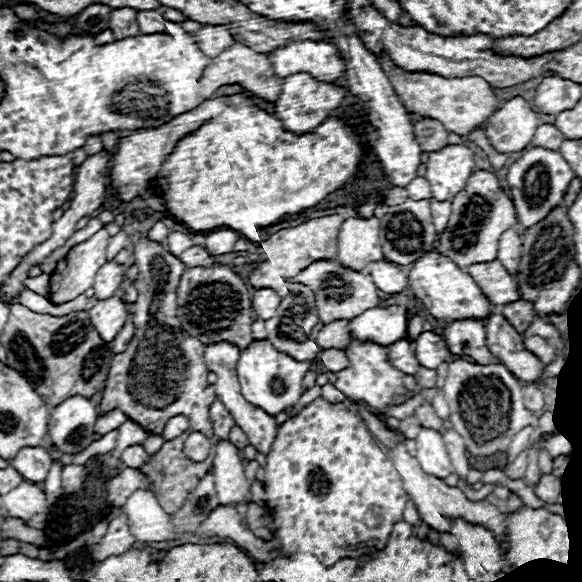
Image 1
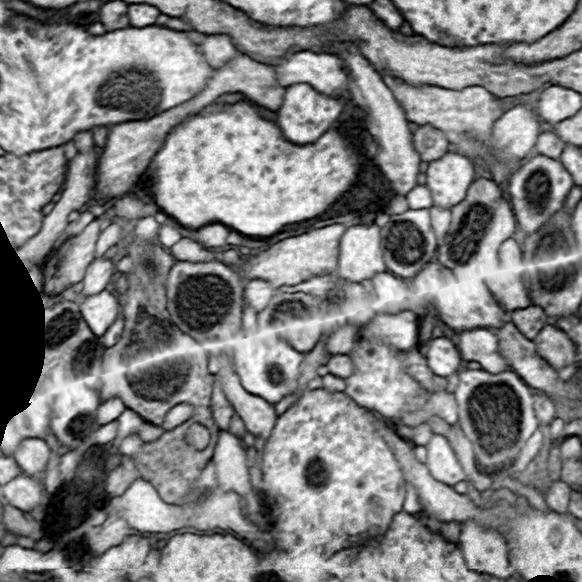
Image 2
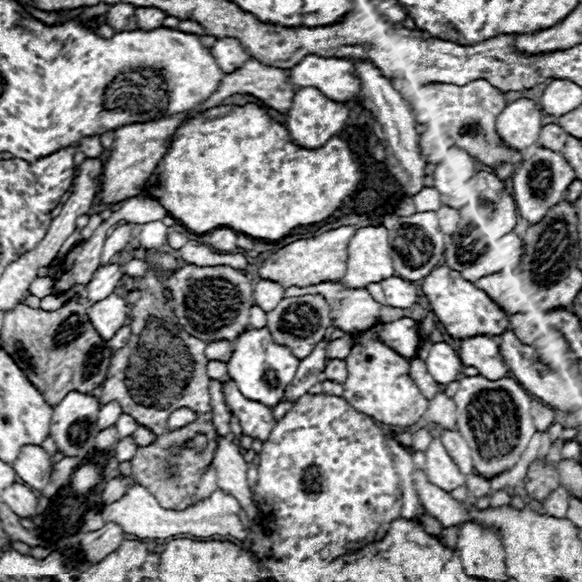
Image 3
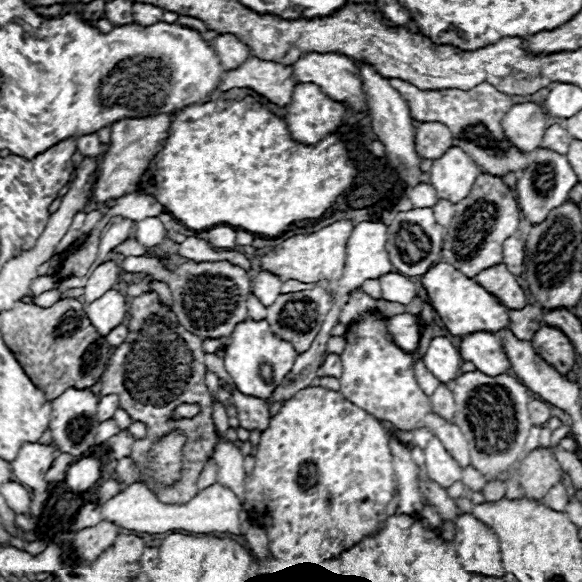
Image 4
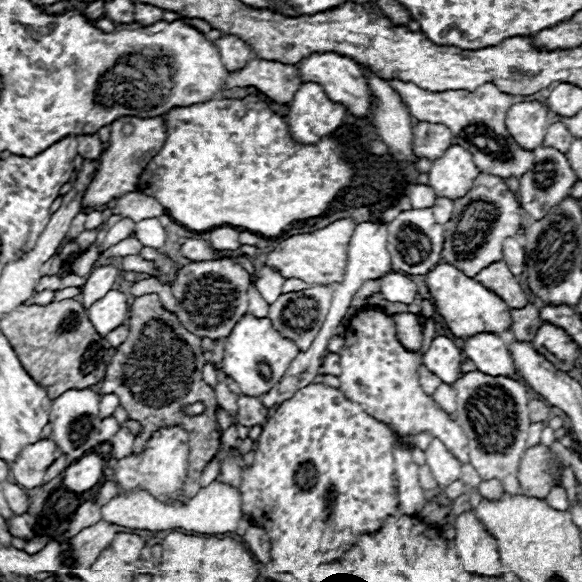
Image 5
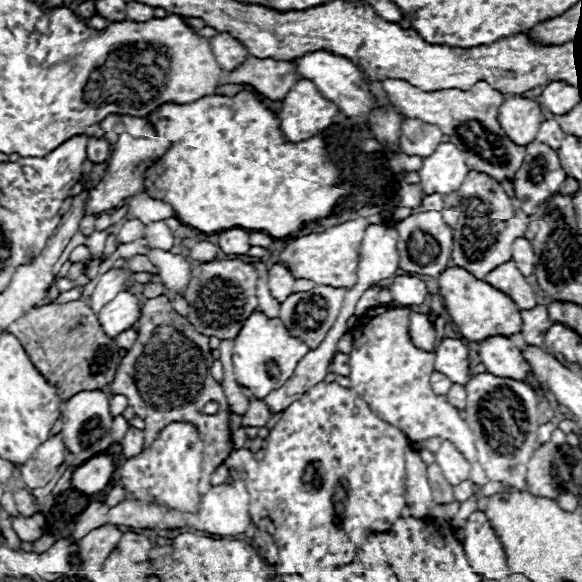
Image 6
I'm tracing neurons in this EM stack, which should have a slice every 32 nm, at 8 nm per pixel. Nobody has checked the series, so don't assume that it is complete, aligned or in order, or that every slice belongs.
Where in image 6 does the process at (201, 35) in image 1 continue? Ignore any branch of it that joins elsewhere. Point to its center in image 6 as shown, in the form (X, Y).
(230, 53)

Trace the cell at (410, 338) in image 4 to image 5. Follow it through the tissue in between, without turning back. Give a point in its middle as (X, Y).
(410, 329)

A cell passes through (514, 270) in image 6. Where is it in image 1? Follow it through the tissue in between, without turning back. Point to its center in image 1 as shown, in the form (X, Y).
(499, 287)

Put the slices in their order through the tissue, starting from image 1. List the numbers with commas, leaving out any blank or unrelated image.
1, 2, 3, 4, 5, 6

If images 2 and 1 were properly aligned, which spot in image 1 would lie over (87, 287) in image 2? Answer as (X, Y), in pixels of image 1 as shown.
(97, 294)

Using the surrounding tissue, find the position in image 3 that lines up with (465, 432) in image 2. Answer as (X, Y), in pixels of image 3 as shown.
(463, 437)

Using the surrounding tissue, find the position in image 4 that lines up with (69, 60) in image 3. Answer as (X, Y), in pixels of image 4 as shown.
(66, 56)

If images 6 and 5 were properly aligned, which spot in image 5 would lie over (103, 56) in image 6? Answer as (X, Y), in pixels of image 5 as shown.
(112, 58)

